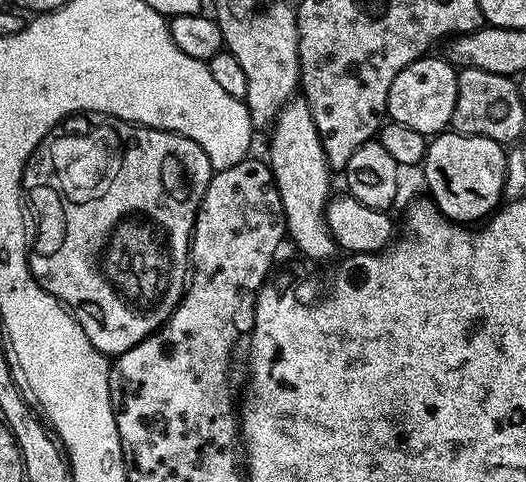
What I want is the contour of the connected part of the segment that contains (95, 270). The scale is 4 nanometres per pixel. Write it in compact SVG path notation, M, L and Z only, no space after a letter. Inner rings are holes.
M83 114L67 117L55 127L55 131L50 132L39 143L37 150L29 158L27 169L23 172L23 190L30 211L32 208L36 218L39 219L39 229L36 232L34 229L33 243L29 248L29 259L36 282L46 292L53 294L67 305L71 315L81 326L81 330L85 330L89 342L96 350L108 358L114 358L125 350L137 346L137 342L141 342L146 336L158 330L179 305L179 299L183 297L185 285L189 280L191 231L195 229L195 215L211 181L213 169L205 150L201 150L197 142L178 136L176 132L162 132L159 128L145 128L114 118L99 118L96 119L99 120L96 124L91 120L94 119Z

